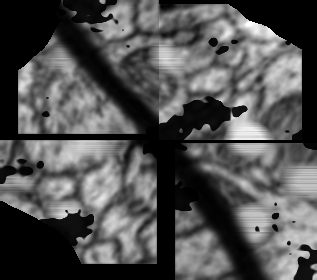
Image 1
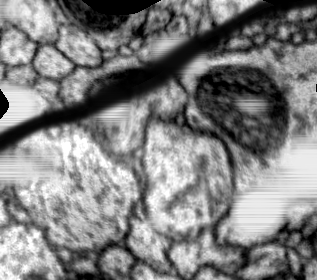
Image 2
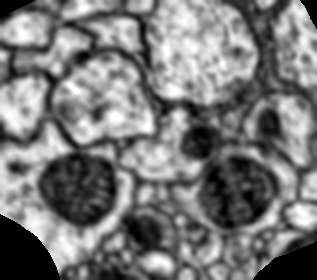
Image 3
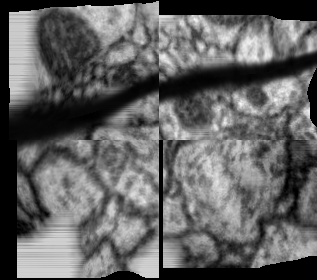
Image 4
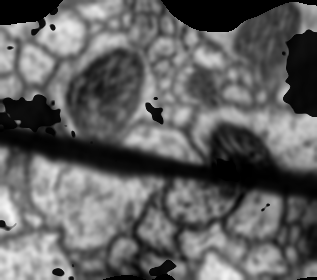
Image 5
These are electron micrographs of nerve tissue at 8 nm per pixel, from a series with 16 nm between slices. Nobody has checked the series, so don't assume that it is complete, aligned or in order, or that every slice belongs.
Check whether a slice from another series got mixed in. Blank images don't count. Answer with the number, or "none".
none

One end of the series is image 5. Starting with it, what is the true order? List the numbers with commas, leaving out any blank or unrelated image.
5, 3, 4, 2, 1

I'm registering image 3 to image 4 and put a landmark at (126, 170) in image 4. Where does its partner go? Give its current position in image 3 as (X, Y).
(81, 96)

